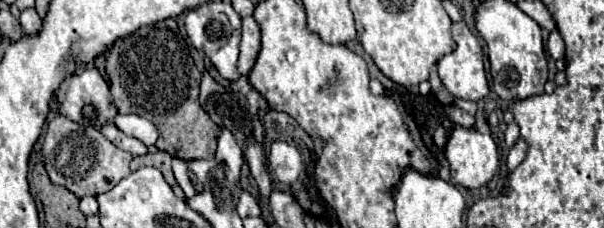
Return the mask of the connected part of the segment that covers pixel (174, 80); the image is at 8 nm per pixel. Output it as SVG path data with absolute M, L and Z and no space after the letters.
M175 19L141 27L133 35L115 41L107 57L107 75L117 111L137 113L155 123L161 133L155 143L157 149L183 161L215 157L219 127L199 103L201 73L189 55L185 39L179 35Z

